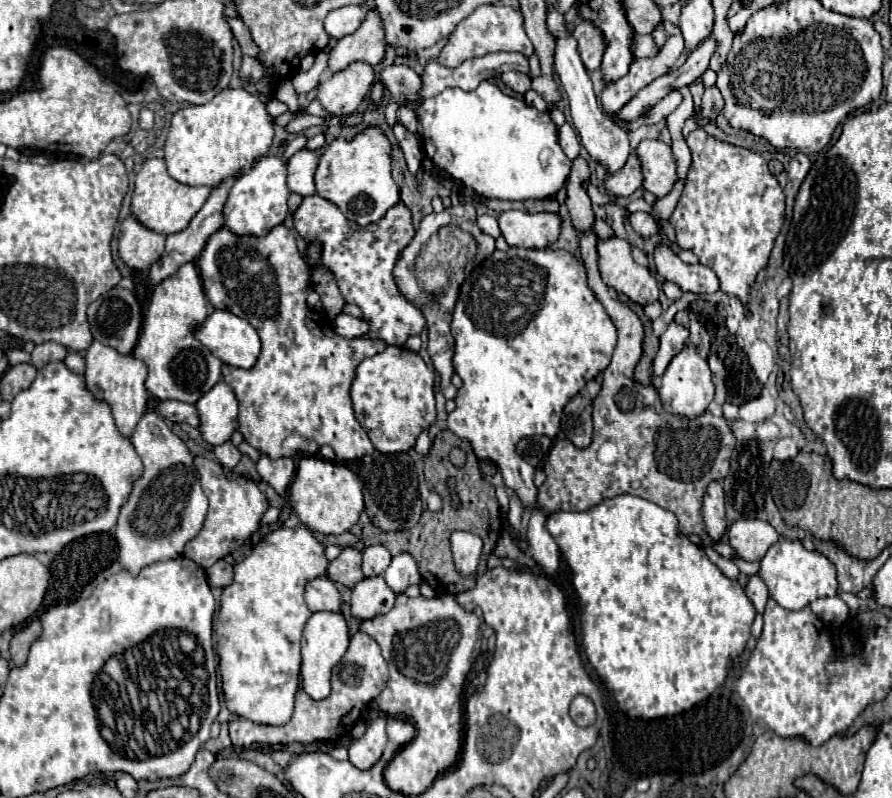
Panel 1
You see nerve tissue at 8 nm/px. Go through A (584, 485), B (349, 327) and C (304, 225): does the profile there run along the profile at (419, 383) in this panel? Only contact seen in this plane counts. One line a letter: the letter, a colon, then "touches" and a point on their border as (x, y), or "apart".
A: apart
B: apart
C: touches (395, 345)

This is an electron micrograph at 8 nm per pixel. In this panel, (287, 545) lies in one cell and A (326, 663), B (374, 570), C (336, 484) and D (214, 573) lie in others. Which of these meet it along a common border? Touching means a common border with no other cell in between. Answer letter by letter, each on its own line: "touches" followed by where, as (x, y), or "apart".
A: touches (301, 648)
B: apart
C: touches (307, 528)
D: touches (232, 578)

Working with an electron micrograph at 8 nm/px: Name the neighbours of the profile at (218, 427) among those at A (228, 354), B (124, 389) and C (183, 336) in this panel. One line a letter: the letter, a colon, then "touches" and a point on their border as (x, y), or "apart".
A: apart
B: apart
C: touches (207, 391)

